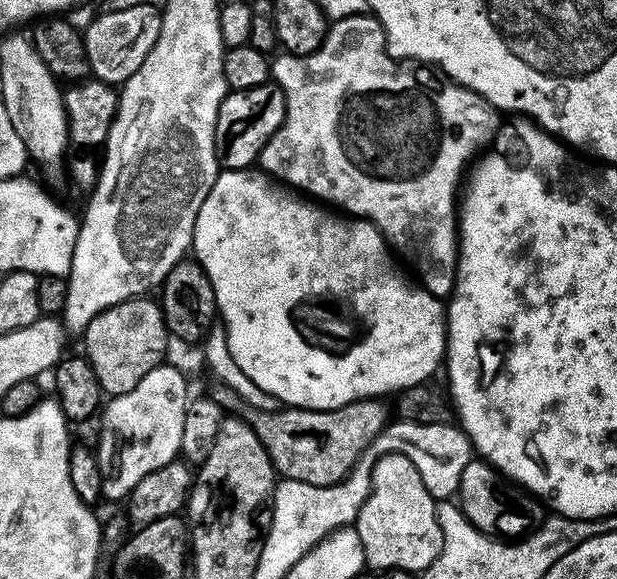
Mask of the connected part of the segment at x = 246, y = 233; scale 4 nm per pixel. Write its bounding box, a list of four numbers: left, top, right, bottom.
[191,169,448,410]

